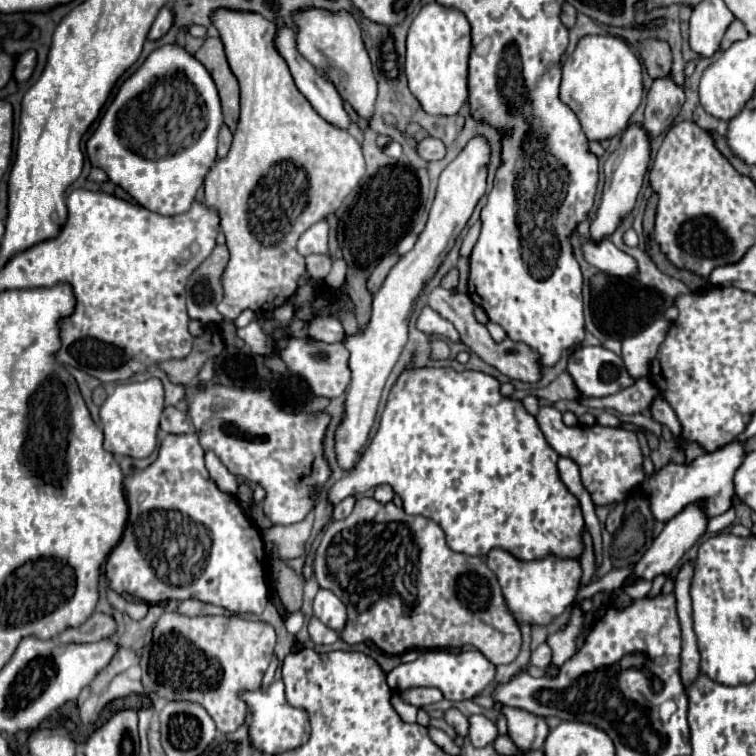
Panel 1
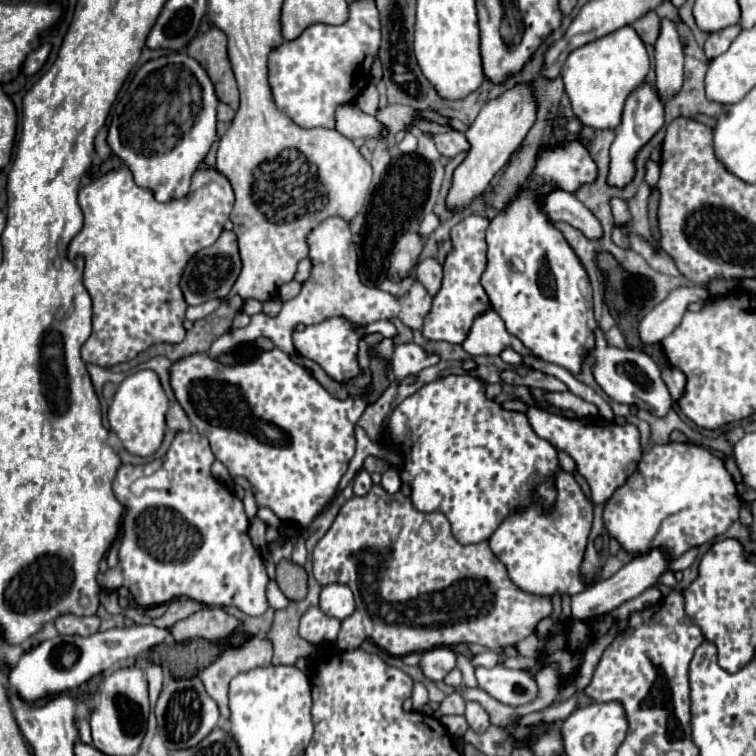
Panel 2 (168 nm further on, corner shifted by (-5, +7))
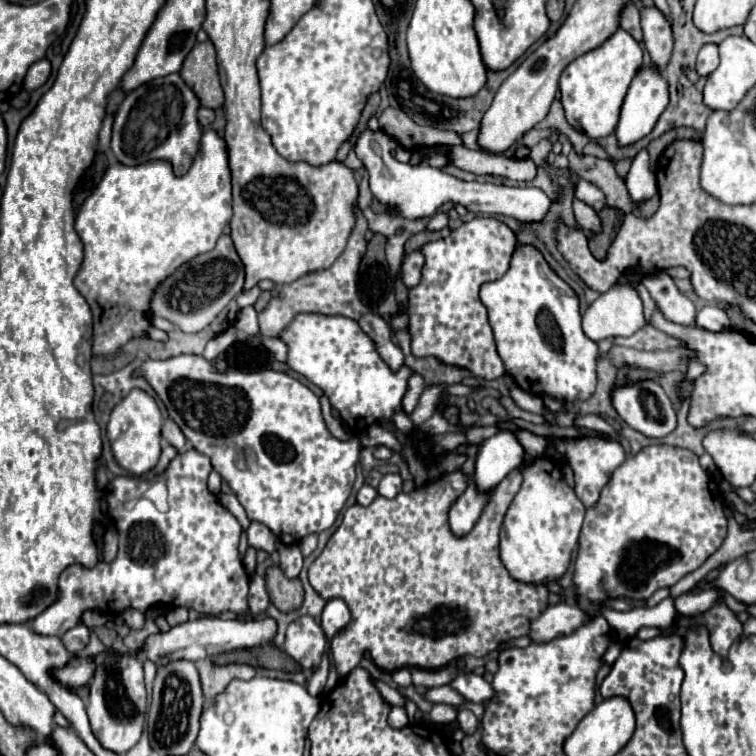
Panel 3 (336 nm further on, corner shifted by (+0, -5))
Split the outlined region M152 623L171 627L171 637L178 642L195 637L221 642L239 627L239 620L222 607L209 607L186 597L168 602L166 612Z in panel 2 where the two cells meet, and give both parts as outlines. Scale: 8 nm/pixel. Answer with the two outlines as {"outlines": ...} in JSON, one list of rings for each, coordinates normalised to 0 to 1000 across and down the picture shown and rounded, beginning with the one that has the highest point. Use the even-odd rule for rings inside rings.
{"outlines":[[[[246,790],[228,792],[221,798],[220,810],[214,815],[201,820],[201,824],[209,827],[210,831],[226,829],[238,820],[245,820],[247,815],[253,815],[262,807],[274,806],[276,802],[266,799]]],[[[294,803],[262,807],[245,820],[226,828],[226,843],[235,849],[267,843],[282,848],[296,848],[315,833],[316,820],[299,811]]]]}

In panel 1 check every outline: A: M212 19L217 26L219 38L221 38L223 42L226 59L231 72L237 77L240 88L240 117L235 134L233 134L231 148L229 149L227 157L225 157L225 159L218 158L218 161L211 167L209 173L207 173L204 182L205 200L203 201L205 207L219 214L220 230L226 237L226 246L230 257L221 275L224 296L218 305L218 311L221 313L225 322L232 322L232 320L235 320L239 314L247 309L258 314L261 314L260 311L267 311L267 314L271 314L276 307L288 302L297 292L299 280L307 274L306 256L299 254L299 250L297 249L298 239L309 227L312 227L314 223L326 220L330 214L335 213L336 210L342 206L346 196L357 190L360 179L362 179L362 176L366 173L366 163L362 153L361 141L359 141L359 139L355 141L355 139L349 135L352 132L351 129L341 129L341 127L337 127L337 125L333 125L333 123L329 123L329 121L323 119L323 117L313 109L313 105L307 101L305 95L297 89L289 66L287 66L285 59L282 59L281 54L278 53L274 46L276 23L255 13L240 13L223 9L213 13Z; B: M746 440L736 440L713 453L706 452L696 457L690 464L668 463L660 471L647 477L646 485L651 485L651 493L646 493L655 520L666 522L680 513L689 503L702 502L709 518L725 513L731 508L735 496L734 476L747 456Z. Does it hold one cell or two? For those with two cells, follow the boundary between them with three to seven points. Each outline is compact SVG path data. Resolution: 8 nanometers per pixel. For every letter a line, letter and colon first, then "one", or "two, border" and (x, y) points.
A: one
B: one

